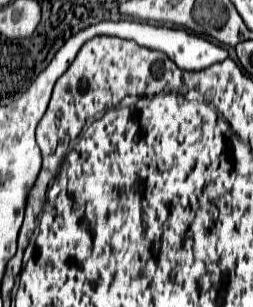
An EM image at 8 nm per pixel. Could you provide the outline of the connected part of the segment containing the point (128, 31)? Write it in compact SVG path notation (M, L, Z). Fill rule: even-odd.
M119 20L119 22L101 22L95 26L89 26L85 30L97 30L97 34L105 34L105 36L119 36L125 40L133 40L139 46L145 46L149 50L159 50L163 54L167 54L167 58L171 58L181 70L205 70L217 62L223 62L227 58L227 50L201 38L195 34L189 34L183 28L167 28L167 26L151 26L151 24L143 24L143 22L131 22L131 20Z

